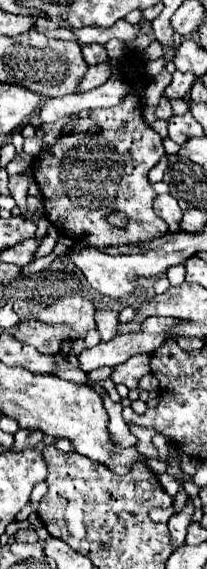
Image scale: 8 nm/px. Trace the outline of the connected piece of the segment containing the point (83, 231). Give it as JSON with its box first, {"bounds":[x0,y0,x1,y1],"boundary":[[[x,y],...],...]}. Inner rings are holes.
{"bounds":[33,52,169,246],"boundary":[[[125,52],[123,60],[121,60],[121,78],[123,82],[131,84],[129,94],[121,100],[119,106],[107,108],[107,112],[97,110],[95,116],[91,116],[97,126],[99,132],[91,134],[91,132],[79,132],[79,134],[65,134],[59,136],[57,142],[53,146],[49,146],[47,150],[39,152],[33,160],[33,176],[35,182],[39,184],[39,190],[43,194],[43,204],[45,204],[45,214],[51,220],[51,224],[63,234],[69,236],[77,242],[87,242],[89,246],[119,246],[121,242],[143,242],[143,240],[155,240],[163,234],[169,232],[167,222],[163,218],[159,218],[153,212],[153,200],[155,200],[155,190],[151,188],[151,184],[147,182],[147,172],[165,156],[163,144],[161,144],[161,136],[145,124],[143,120],[143,98],[141,92],[135,88],[135,84],[147,84],[147,72],[145,72],[145,56],[139,52]],[[111,212],[125,212],[129,216],[129,224],[127,228],[119,230],[115,226],[111,226],[107,222],[107,214]]]}

